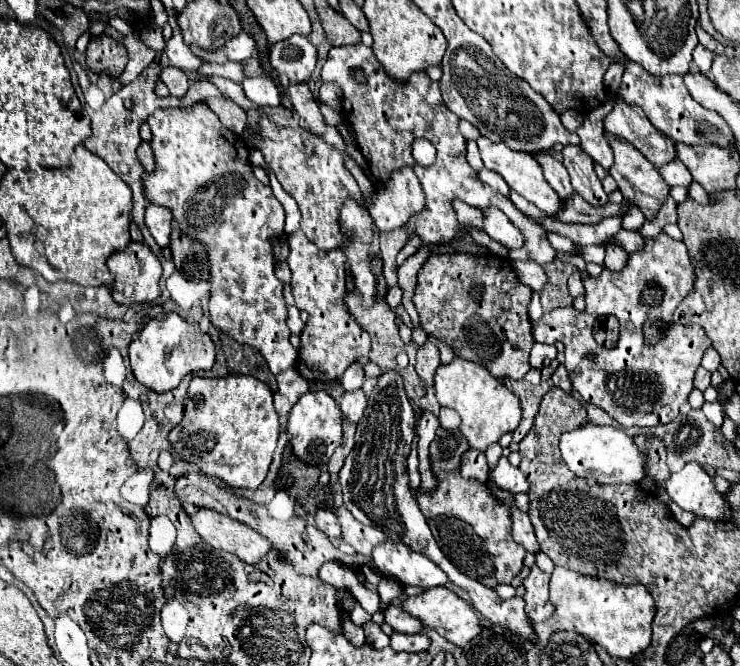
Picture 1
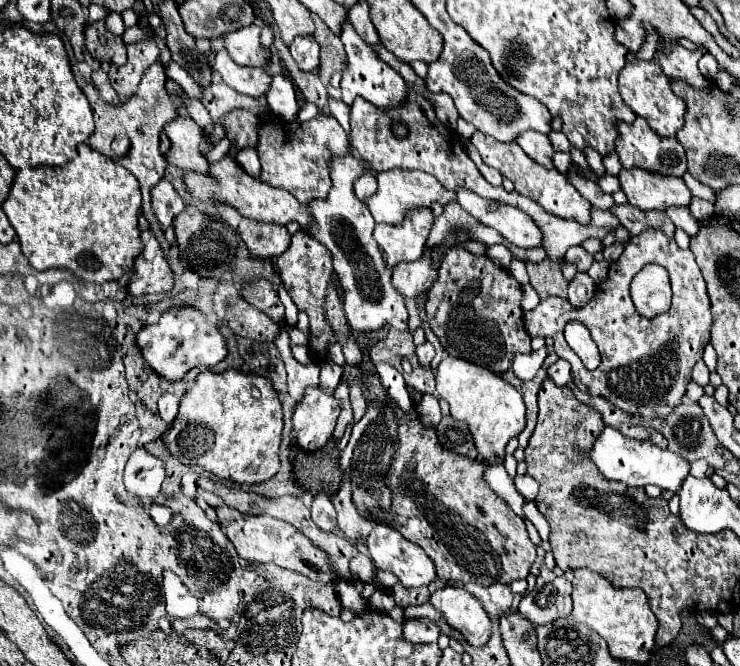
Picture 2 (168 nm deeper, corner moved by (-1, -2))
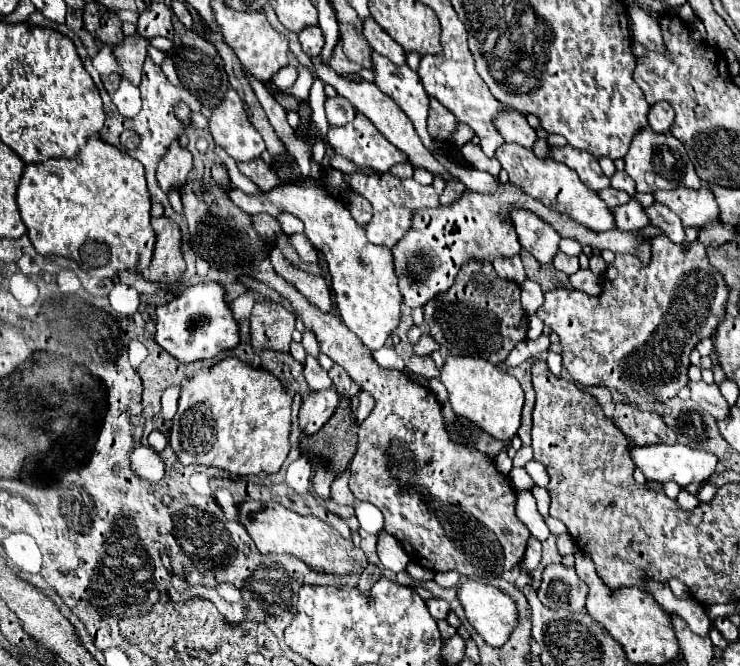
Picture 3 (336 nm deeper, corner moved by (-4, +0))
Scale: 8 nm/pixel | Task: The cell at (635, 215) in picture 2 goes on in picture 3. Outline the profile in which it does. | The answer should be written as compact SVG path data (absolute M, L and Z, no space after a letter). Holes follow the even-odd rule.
M655 201L651 207L645 209L645 215L649 217L649 223L653 227L661 229L673 243L683 241L683 225L681 225L681 221L677 219L677 215L671 209L667 209L665 205Z

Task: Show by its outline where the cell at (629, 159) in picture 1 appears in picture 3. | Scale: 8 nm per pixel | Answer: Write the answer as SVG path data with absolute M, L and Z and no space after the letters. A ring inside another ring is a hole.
M703 185L701 189L677 187L671 191L655 191L655 201L673 209L685 227L703 227L707 221L717 219L717 205L711 191Z

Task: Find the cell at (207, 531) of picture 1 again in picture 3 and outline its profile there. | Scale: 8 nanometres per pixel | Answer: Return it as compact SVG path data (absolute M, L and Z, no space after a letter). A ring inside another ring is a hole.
M247 501L239 507L239 523L247 529L257 549L263 555L289 553L311 565L311 569L319 573L335 573L335 575L361 575L365 569L365 555L351 541L345 541L333 527L319 521L317 517L301 517L281 505L267 505L259 501Z

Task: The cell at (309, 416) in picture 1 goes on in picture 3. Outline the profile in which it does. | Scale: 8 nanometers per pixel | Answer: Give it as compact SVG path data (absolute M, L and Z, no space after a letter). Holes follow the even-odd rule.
M335 389L313 391L307 395L299 409L299 425L307 435L315 435L335 413L339 397Z

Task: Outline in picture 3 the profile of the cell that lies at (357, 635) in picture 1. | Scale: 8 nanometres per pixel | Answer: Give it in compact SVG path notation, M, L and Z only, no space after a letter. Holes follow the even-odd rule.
M367 565L367 569L359 575L359 585L357 585L357 589L363 593L367 593L369 589L371 589L371 585L375 585L377 581L379 581L379 577L381 577L381 569L377 567L377 565Z

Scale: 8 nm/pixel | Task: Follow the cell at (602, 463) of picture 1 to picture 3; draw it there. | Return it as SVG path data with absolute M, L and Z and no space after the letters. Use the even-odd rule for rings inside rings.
M675 443L675 445L633 445L629 447L629 457L637 469L643 471L647 481L657 481L657 483L669 483L675 481L681 487L687 487L691 483L701 483L709 479L715 473L717 457L709 451L703 449L691 449L687 445Z

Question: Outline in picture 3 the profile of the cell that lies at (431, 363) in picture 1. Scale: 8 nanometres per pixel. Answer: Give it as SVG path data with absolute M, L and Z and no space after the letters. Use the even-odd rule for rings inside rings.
M423 335L423 337L419 339L419 343L413 345L413 351L415 351L417 355L431 355L431 353L437 351L437 349L439 349L439 345L437 345L429 335Z

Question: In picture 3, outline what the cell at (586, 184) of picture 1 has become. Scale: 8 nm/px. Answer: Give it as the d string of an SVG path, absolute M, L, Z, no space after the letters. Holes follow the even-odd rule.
M613 187L601 189L597 195L599 195L599 197L605 201L605 205L607 205L609 209L619 207L619 205L623 205L623 203L627 203L627 201L631 199L631 197L629 197L625 191L619 191L619 189L613 189Z

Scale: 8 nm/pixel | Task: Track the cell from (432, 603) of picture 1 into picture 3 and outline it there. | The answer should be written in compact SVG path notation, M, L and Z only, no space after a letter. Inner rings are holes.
M463 579L457 585L457 597L461 601L461 607L465 609L465 617L471 623L471 627L485 639L487 645L491 647L499 647L507 641L511 629L517 625L517 611L515 611L515 603L511 601L509 595L505 595L503 591L499 591L497 587L491 585L483 585L471 579Z

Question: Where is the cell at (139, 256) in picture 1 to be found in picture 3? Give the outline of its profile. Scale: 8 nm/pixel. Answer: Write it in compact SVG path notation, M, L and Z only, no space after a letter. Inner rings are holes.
M159 217L159 219L153 219L153 229L157 233L157 243L153 251L153 261L145 275L153 283L155 281L167 283L167 285L175 283L185 271L179 227L171 219Z

